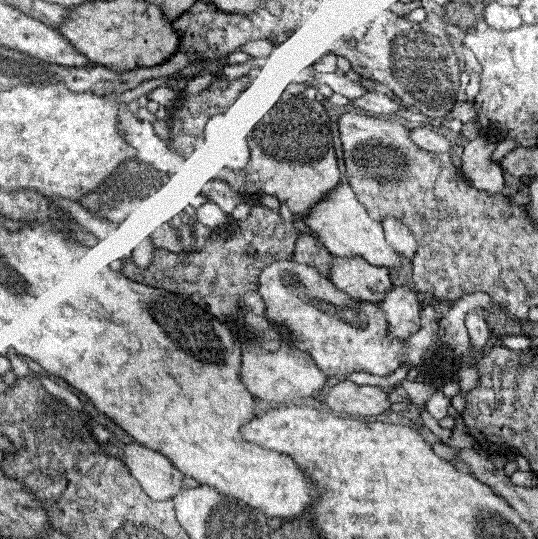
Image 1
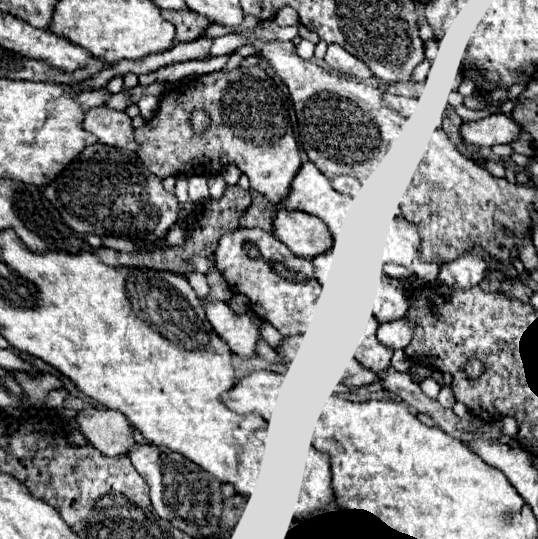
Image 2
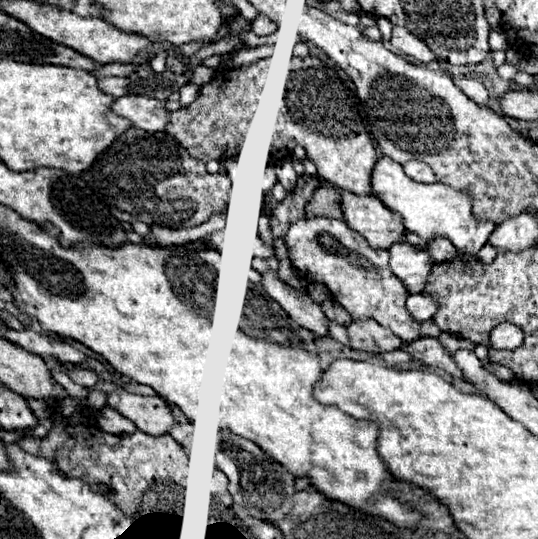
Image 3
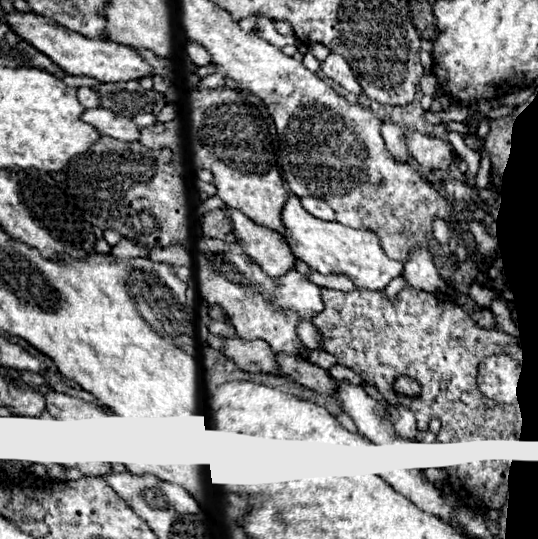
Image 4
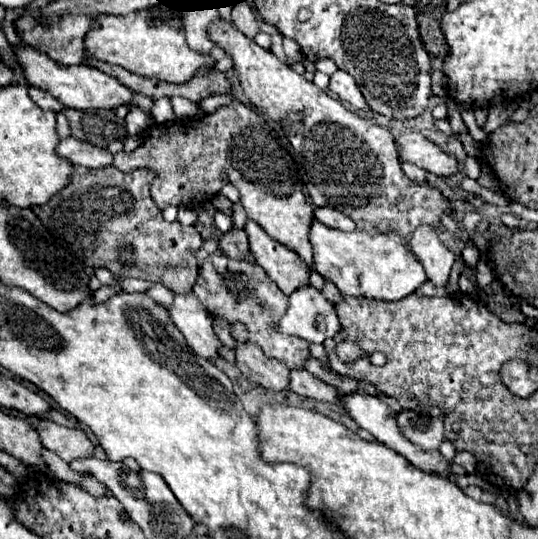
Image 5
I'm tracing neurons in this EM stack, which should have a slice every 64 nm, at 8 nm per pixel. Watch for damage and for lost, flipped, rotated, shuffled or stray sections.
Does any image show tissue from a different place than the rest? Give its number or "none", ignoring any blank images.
none

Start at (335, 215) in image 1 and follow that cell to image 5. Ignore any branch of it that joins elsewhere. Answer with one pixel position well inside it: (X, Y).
(380, 266)

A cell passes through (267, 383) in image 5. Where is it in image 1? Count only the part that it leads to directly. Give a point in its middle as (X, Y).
(346, 398)

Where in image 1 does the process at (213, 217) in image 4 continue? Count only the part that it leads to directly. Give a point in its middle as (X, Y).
(307, 250)

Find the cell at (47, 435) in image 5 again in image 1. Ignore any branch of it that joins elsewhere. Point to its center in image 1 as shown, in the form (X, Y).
(161, 480)

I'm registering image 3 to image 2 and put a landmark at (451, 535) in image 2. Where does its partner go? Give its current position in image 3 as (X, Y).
(509, 511)

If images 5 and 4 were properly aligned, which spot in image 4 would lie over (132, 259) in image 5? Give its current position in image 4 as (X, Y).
(147, 226)

